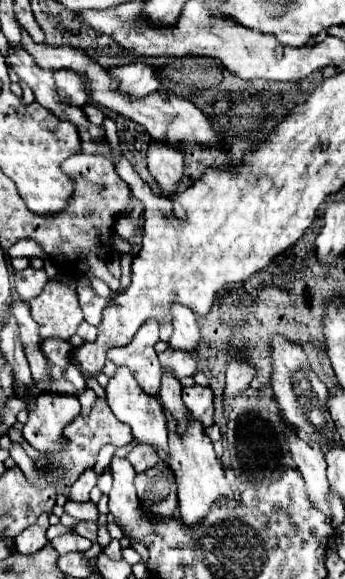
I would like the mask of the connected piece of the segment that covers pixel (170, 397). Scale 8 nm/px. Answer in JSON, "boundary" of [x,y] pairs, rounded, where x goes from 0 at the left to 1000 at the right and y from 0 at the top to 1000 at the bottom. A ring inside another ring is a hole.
{"boundary":[[[484,644],[472,648],[472,658],[467,658],[461,693],[467,693],[472,706],[484,713],[496,713],[501,724],[513,727],[513,748],[525,751],[542,741],[542,706],[525,693],[525,665],[501,651],[490,651]]]}

